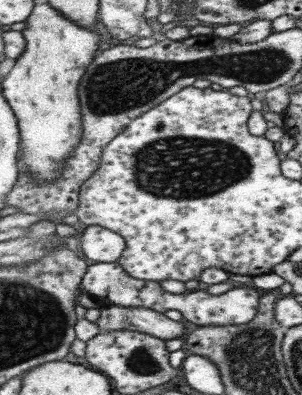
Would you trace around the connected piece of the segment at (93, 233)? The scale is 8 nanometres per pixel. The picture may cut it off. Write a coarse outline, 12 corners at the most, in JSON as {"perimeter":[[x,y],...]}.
{"perimeter":[[96,225],[84,230],[81,246],[95,263],[120,262],[127,242]]}

